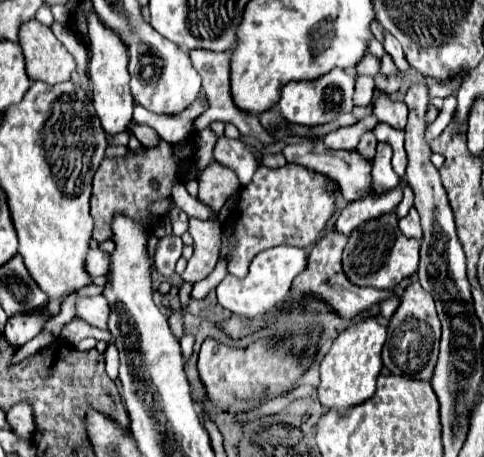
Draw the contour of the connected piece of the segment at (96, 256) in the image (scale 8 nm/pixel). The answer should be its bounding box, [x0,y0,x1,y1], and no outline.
[84,248,108,276]

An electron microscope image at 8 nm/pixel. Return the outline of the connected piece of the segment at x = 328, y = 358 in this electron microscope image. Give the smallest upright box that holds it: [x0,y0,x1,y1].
[318,318,386,416]

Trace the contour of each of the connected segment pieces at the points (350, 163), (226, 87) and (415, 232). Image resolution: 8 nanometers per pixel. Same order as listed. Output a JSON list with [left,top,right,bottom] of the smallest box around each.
[[282,140,378,202],[190,50,272,144],[400,208,422,240]]

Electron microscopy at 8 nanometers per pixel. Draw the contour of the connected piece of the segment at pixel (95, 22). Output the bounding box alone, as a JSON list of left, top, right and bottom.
[88,14,134,136]

